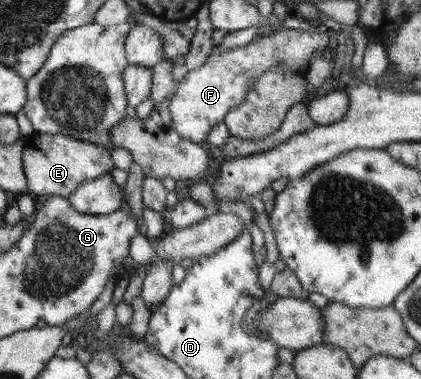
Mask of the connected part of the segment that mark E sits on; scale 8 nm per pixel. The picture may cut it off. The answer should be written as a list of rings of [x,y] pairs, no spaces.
[[[36,133],[36,144],[27,144],[22,164],[28,180],[29,194],[37,199],[50,195],[70,197],[79,184],[110,174],[115,167],[110,151],[102,145],[76,140],[63,134]]]

